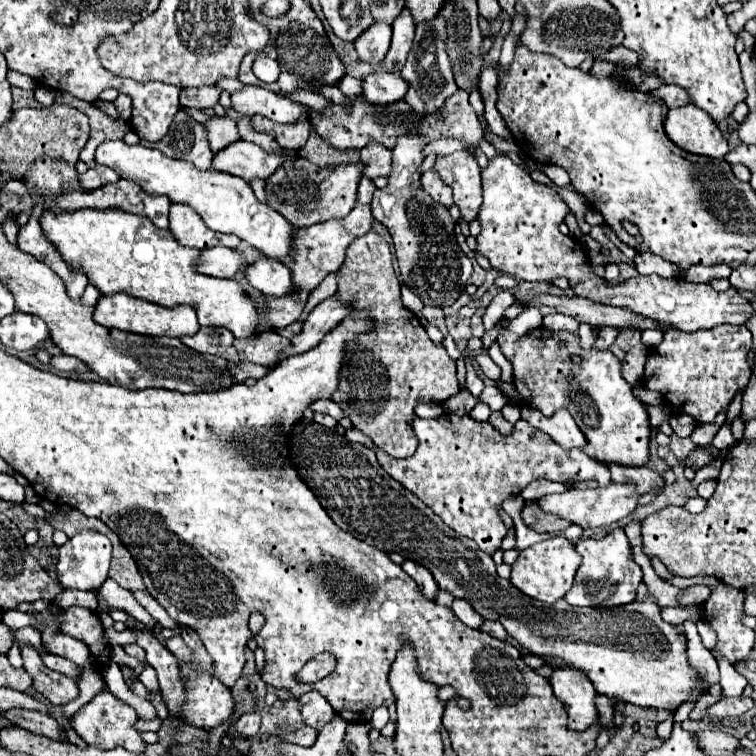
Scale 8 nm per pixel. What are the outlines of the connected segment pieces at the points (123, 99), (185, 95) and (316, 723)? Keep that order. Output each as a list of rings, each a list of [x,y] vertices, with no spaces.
[[[118,95],[114,105],[116,105],[116,111],[118,111],[120,119],[130,121],[130,113],[132,113],[132,101],[130,101],[130,97],[128,95]]]
[[[200,87],[200,89],[182,89],[180,105],[196,109],[212,109],[218,103],[222,89],[220,87]]]
[[[310,691],[300,697],[300,713],[304,723],[314,729],[322,729],[326,723],[330,723],[330,719],[336,717],[330,703],[318,691]]]

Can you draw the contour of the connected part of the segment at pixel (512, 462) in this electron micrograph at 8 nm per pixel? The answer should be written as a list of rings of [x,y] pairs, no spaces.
[[[444,413],[436,419],[416,417],[412,427],[420,445],[418,451],[408,459],[382,455],[372,439],[362,435],[358,429],[348,429],[346,439],[374,449],[380,467],[390,477],[400,481],[408,491],[424,501],[450,529],[474,539],[488,555],[500,549],[502,539],[508,533],[508,527],[498,515],[498,507],[506,497],[518,495],[532,481],[548,479],[560,483],[578,483],[584,479],[596,479],[602,487],[612,483],[610,469],[604,463],[590,459],[580,449],[562,449],[558,443],[554,443],[554,439],[550,439],[550,435],[530,427],[530,423],[524,419],[516,423],[510,437],[500,435],[490,423],[478,423],[468,415],[460,417],[454,413]]]

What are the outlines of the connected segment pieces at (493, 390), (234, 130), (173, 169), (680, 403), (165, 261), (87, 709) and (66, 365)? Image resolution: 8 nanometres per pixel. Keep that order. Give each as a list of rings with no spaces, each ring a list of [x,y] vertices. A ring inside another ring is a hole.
[[[492,386],[484,388],[479,400],[486,403],[492,411],[500,411],[508,399],[498,387]]]
[[[212,117],[212,119],[208,119],[208,121],[204,123],[204,127],[206,127],[206,131],[208,131],[208,143],[210,143],[210,149],[212,149],[214,153],[240,139],[238,127],[236,127],[236,123],[234,123],[230,117],[226,117],[226,119]]]
[[[124,141],[100,143],[96,149],[96,163],[118,171],[122,179],[138,183],[140,189],[150,195],[166,195],[172,203],[184,203],[192,207],[202,217],[206,227],[218,233],[234,233],[266,257],[282,259],[292,253],[290,241],[294,239],[294,229],[290,227],[290,223],[282,219],[282,215],[272,207],[260,203],[252,187],[240,177],[212,169],[198,171],[192,167],[192,163],[170,159],[158,149],[148,149],[144,145],[126,145]]]
[[[718,325],[698,333],[682,333],[676,329],[668,329],[660,345],[648,349],[648,361],[644,365],[644,385],[652,391],[658,391],[664,401],[668,401],[674,409],[694,417],[698,423],[710,423],[720,411],[726,411],[738,391],[742,391],[750,379],[750,367],[746,363],[746,355],[752,345],[752,335],[746,325]]]
[[[80,209],[40,215],[40,227],[46,239],[56,247],[62,259],[74,269],[86,273],[90,285],[102,295],[126,293],[162,307],[190,305],[200,325],[226,327],[236,339],[256,335],[258,313],[254,301],[242,291],[234,279],[216,279],[194,271],[198,249],[180,245],[168,229],[158,229],[150,219],[122,209]]]
[[[108,687],[94,695],[90,703],[86,703],[72,719],[72,729],[86,741],[86,743],[92,743],[94,747],[100,747],[100,749],[114,749],[114,747],[124,747],[124,749],[130,749],[134,753],[144,753],[146,751],[146,743],[142,739],[142,733],[134,727],[134,723],[138,721],[138,713],[126,705],[124,701],[120,701],[116,695],[112,695],[108,691]]]
[[[64,353],[52,357],[50,359],[50,365],[54,369],[60,369],[60,371],[78,371],[78,373],[86,373],[88,371],[88,367],[80,359],[70,357],[70,355],[64,355]]]

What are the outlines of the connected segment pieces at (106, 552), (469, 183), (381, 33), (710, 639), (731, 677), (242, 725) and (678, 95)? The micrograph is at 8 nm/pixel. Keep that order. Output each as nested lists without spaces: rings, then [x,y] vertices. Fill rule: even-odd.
[[[82,531],[68,539],[58,549],[58,563],[56,563],[56,577],[64,589],[80,589],[80,591],[96,591],[108,579],[110,567],[110,553],[112,543],[104,535],[96,531]]]
[[[456,151],[448,157],[440,157],[434,165],[440,179],[452,189],[454,203],[460,209],[462,221],[470,223],[478,217],[482,205],[480,167],[468,151]]]
[[[374,23],[364,35],[360,35],[354,41],[356,53],[360,61],[376,65],[386,57],[386,51],[390,47],[390,37],[392,37],[392,27],[384,23]]]
[[[699,620],[697,623],[697,630],[701,637],[703,645],[708,650],[713,650],[716,647],[717,636],[716,633],[712,630],[707,622],[703,622],[704,620]]]
[[[722,655],[716,657],[718,665],[720,665],[720,685],[722,685],[722,693],[728,697],[738,697],[742,695],[744,687],[748,685],[746,677],[742,677],[740,673],[734,671],[734,667],[728,663],[728,659],[722,659]]]
[[[258,711],[240,715],[240,719],[234,723],[234,727],[236,727],[236,731],[242,737],[246,737],[246,739],[248,737],[254,737],[258,733],[258,729],[260,729],[260,715],[258,715]]]
[[[664,85],[664,87],[658,87],[652,93],[654,93],[656,99],[664,101],[664,105],[668,109],[676,109],[676,107],[682,107],[684,103],[690,103],[686,91],[682,87],[678,87],[678,85]]]

